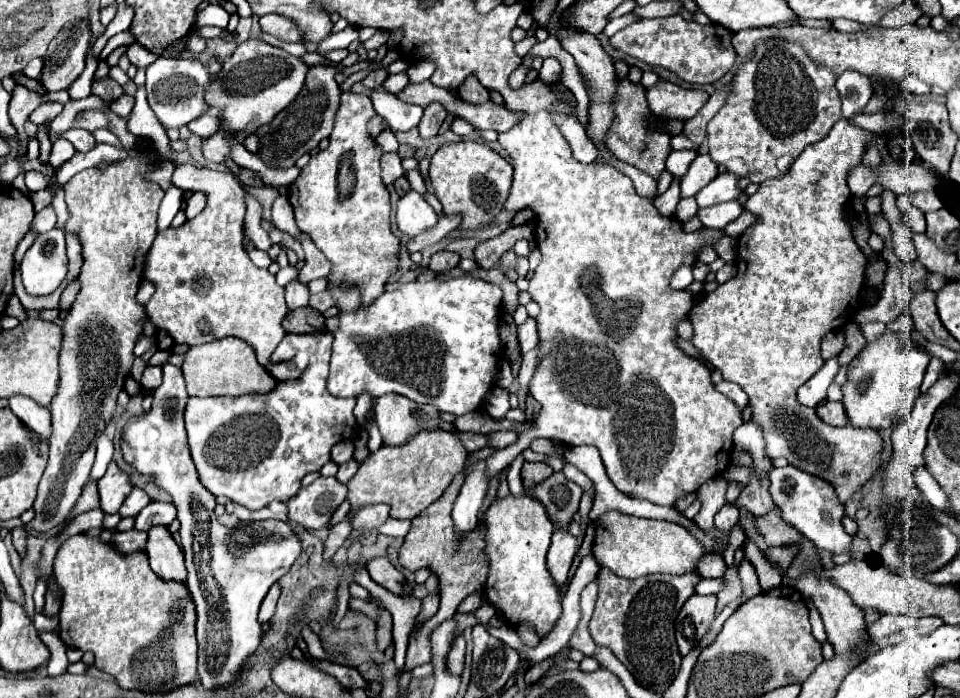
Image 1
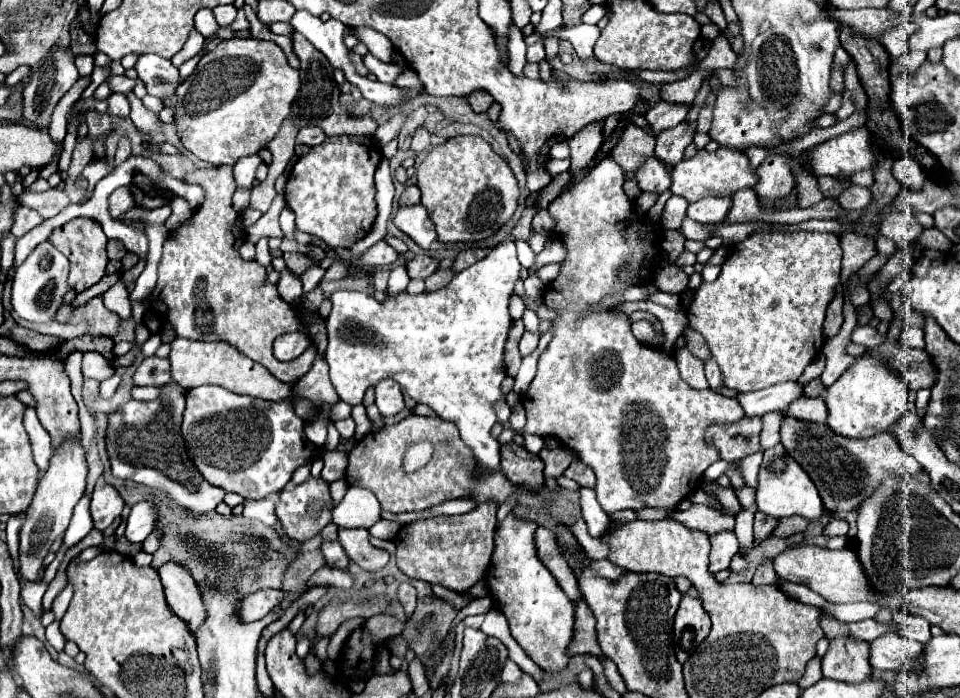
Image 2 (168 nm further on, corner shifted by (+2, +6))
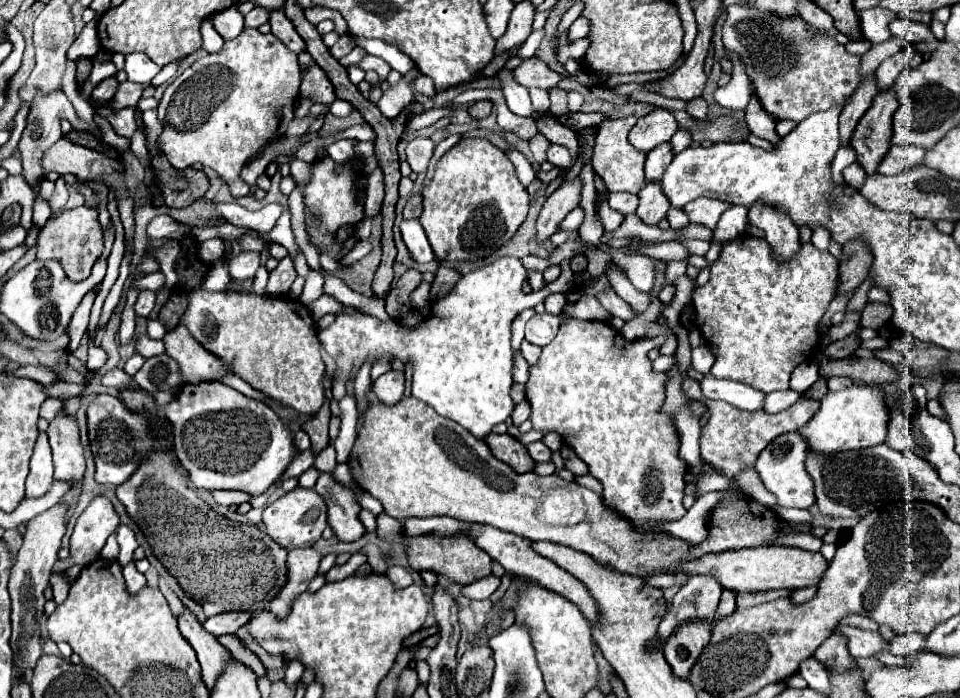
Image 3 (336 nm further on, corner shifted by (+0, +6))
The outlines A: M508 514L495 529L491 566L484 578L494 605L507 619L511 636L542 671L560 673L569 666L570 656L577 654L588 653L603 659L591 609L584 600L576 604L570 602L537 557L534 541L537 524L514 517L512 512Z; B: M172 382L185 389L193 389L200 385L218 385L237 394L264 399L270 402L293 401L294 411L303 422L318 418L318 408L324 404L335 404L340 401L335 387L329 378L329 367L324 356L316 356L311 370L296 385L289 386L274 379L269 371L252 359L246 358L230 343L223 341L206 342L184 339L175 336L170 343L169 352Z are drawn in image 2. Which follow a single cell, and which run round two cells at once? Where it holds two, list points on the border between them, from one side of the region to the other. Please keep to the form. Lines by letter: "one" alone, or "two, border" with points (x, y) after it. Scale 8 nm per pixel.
A: two, border (575, 604), (573, 635), (567, 647), (567, 652), (570, 655)
B: two, border (293, 386), (293, 391), (299, 397), (308, 399), (317, 408)

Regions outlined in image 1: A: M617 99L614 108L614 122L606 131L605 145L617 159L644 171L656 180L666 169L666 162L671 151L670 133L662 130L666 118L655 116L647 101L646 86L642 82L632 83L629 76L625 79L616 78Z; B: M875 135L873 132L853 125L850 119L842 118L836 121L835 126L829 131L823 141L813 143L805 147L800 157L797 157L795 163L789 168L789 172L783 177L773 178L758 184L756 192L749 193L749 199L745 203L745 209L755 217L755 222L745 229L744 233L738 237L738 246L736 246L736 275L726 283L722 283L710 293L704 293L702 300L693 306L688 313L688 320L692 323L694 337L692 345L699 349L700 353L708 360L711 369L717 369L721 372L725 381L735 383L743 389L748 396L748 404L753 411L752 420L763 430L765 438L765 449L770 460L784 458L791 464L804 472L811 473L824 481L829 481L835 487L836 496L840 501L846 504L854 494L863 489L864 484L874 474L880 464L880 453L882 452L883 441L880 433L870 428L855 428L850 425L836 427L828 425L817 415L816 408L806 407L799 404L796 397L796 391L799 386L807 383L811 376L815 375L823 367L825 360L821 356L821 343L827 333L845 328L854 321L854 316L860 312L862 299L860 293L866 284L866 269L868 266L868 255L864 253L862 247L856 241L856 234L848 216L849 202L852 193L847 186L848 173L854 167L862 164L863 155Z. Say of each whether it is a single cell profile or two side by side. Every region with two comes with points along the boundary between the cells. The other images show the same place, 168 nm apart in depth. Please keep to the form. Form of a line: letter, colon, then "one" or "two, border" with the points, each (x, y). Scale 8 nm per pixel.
A: one
B: one

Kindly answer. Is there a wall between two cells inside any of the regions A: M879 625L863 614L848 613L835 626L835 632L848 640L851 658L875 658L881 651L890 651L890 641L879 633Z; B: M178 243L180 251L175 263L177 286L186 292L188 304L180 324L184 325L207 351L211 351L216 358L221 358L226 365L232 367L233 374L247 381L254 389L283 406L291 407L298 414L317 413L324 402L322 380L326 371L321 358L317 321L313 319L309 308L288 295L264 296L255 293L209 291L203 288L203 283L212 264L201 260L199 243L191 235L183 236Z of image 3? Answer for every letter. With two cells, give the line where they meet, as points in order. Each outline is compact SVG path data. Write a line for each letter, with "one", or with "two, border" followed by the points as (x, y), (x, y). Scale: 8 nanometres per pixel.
A: two, border (838, 624), (858, 628), (877, 630)
B: one

